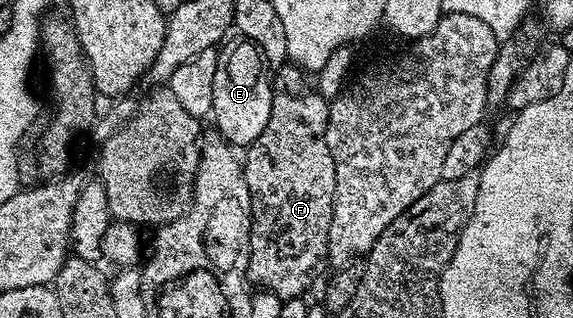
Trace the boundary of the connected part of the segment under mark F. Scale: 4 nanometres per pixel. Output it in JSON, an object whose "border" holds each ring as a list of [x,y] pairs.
{"border":[[[285,63],[275,70],[274,88],[272,90],[272,118],[270,123],[266,123],[266,131],[258,135],[254,144],[247,146],[248,158],[243,158],[244,178],[250,191],[252,200],[252,226],[250,227],[250,243],[248,244],[248,279],[253,286],[261,290],[273,293],[275,297],[287,299],[289,297],[303,298],[304,292],[316,281],[316,276],[320,273],[320,268],[325,268],[328,260],[328,232],[332,222],[332,204],[336,194],[336,176],[334,175],[334,163],[328,150],[328,145],[324,141],[324,132],[328,126],[328,106],[329,102],[321,97],[319,92],[310,84],[309,78],[295,64]]]}

